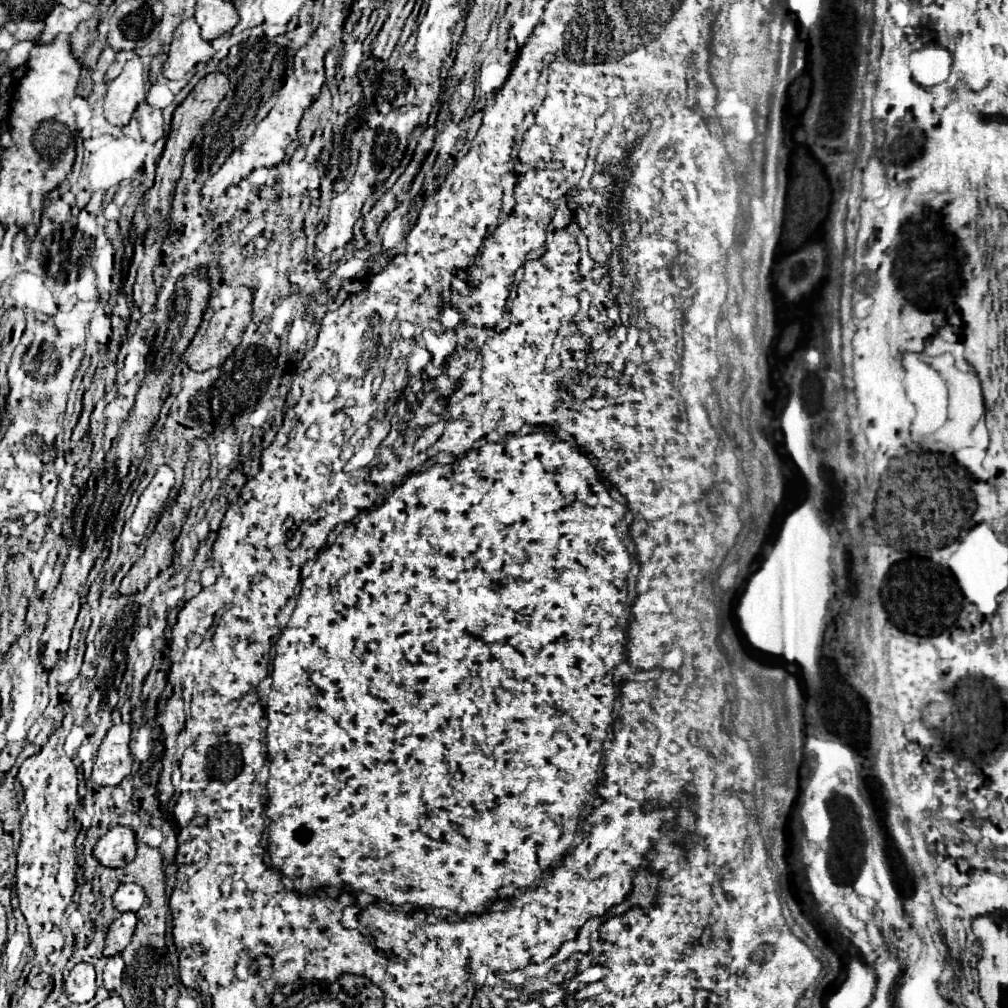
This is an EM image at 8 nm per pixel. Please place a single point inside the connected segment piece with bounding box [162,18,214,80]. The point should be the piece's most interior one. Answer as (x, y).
(187, 49)

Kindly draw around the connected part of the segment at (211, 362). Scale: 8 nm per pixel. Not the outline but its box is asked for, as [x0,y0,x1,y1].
[188,286,252,372]

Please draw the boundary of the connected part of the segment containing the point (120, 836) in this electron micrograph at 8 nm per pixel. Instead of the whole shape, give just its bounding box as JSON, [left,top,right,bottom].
[92,826,136,868]

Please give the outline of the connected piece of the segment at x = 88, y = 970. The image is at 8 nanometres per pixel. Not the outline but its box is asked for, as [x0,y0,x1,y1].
[64,962,96,1002]

